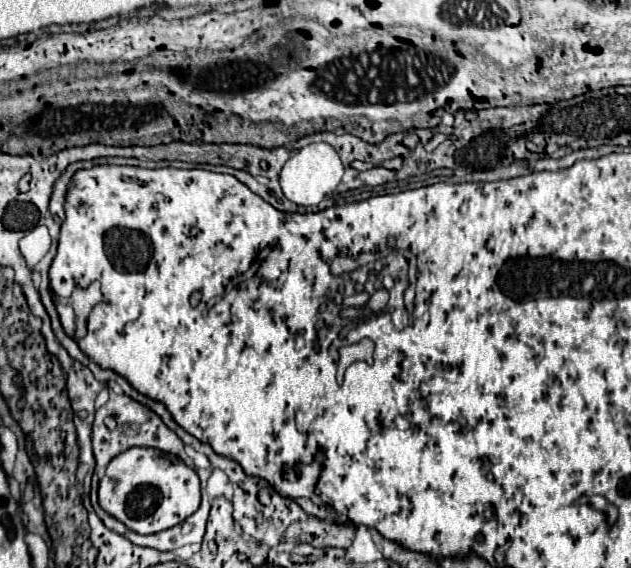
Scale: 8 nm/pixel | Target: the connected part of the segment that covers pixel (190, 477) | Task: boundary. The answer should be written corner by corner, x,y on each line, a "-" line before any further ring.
131,447
117,455
99,483
99,505
141,535
159,533
183,523
201,505
201,481
183,459
151,447

